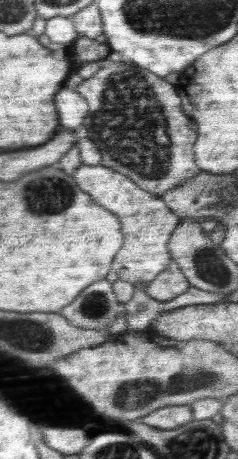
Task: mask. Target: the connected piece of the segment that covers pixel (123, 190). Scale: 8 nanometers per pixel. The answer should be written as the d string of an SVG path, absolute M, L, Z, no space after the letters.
M82 164L71 176L82 191L92 195L98 205L114 213L120 220L124 242L110 265L110 269L118 275L119 281L131 284L150 283L158 278L162 271L172 266L173 260L167 244L180 218L166 205L162 197L144 191L125 175L102 164Z

